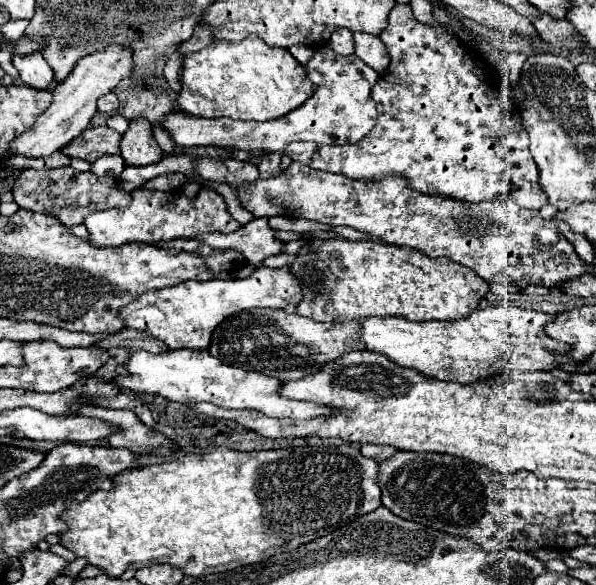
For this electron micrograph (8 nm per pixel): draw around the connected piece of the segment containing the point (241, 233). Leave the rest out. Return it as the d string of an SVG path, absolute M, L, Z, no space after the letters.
M260 217L246 225L242 225L234 233L204 233L194 237L198 243L214 247L214 249L234 249L240 251L248 263L260 265L264 257L282 253L282 241L278 241L268 225L268 219Z

